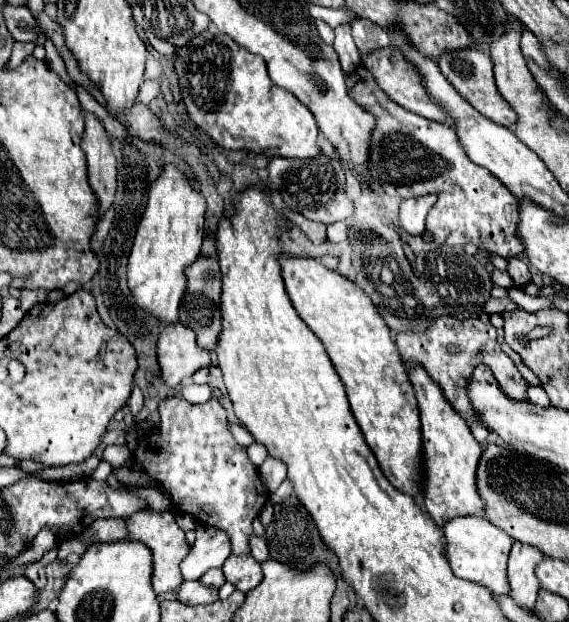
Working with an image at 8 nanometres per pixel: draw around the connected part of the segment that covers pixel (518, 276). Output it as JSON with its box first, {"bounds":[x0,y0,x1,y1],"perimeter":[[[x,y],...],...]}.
{"bounds":[507,257,531,285],"perimeter":[[[513,257],[509,259],[509,267],[507,267],[507,273],[511,275],[511,279],[515,281],[515,285],[525,285],[531,281],[531,275],[529,275],[529,269],[527,269],[527,263],[519,257]]]}

